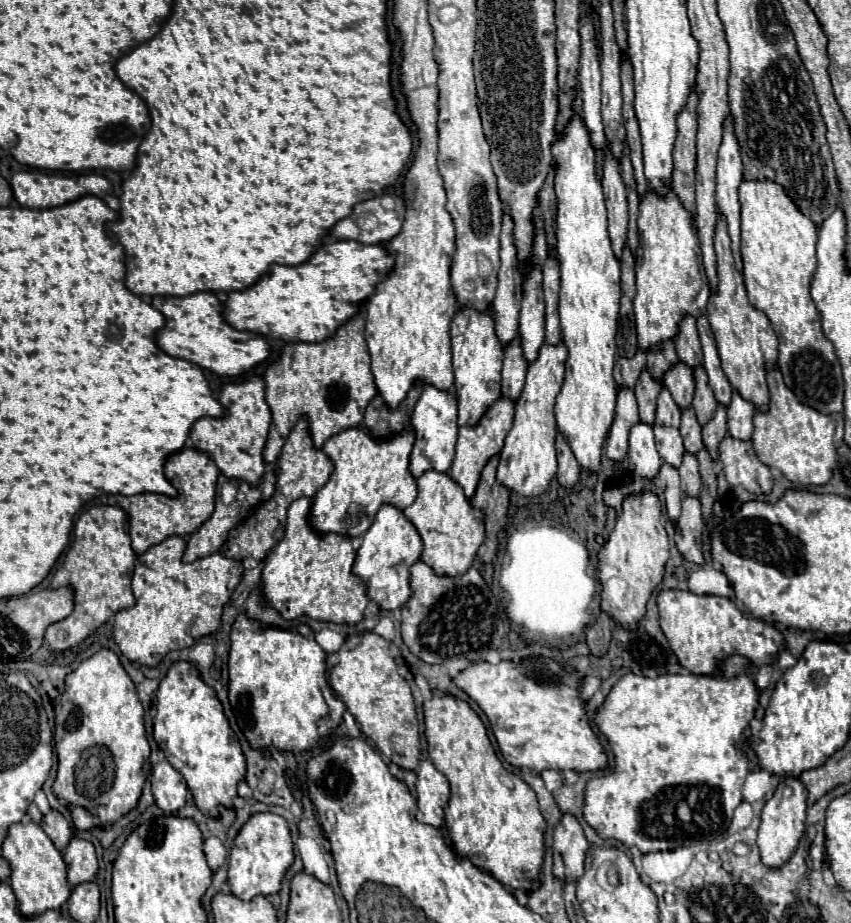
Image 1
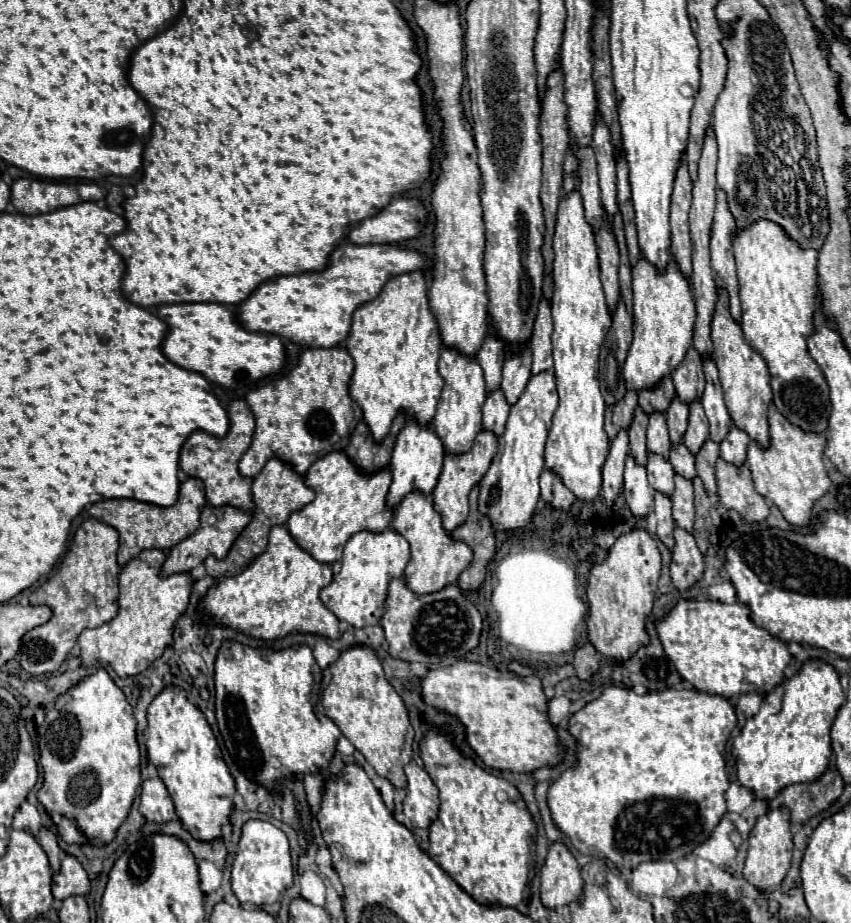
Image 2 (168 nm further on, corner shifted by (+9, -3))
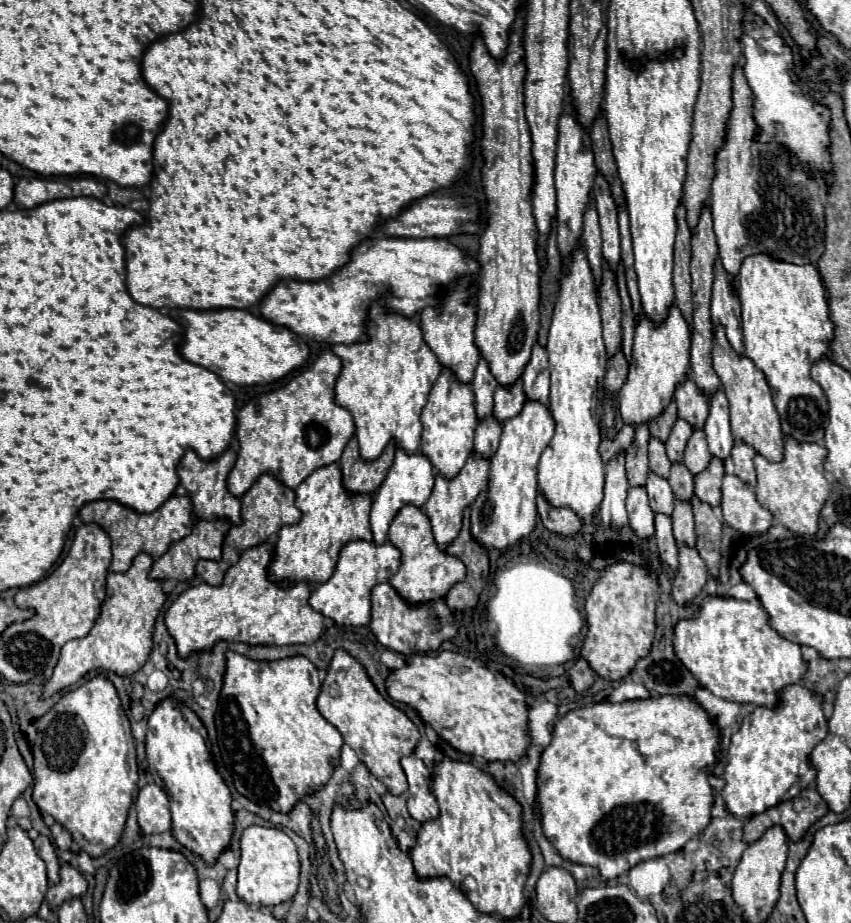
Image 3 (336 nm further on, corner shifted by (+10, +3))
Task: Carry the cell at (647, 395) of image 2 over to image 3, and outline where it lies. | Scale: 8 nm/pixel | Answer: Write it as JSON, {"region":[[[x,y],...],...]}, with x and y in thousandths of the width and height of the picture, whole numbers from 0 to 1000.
{"region":[[[790,433],[790,436],[780,442],[780,446],[773,449],[773,451],[761,459],[764,472],[776,475],[776,477],[780,479],[780,477],[785,475],[785,470],[787,470],[787,464],[790,464],[792,455],[794,455],[794,436]]]}

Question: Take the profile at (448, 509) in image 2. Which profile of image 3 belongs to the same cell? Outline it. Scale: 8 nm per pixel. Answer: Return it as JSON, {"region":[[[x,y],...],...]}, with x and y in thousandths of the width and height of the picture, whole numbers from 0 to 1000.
{"region":[[[555,490],[545,503],[545,507],[533,516],[533,518],[519,518],[517,514],[512,514],[512,527],[503,540],[503,544],[498,546],[498,555],[503,557],[505,566],[508,566],[508,576],[510,583],[515,587],[515,592],[522,596],[541,576],[543,572],[543,561],[545,561],[545,550],[552,548],[559,537],[571,529],[573,524],[573,507],[576,507],[576,498],[569,496],[564,490]]]}

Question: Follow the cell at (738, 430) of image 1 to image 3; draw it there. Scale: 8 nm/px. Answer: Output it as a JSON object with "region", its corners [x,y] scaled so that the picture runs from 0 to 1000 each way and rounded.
{"region":[[[863,477],[863,483],[860,483],[858,494],[851,498],[853,511],[855,514],[863,514],[870,520],[874,520],[874,522],[879,522],[879,524],[886,527],[888,524],[888,511],[886,511],[886,503],[884,503],[886,492],[888,490],[886,490],[884,483],[879,483],[872,477]]]}

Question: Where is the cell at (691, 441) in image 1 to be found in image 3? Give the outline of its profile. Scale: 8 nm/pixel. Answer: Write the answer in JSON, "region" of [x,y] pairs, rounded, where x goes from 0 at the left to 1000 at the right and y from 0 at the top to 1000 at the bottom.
{"region":[[[792,501],[790,503],[785,522],[787,522],[794,540],[804,540],[804,542],[813,540],[813,535],[816,535],[816,516],[811,514],[811,509],[806,507],[804,501]]]}

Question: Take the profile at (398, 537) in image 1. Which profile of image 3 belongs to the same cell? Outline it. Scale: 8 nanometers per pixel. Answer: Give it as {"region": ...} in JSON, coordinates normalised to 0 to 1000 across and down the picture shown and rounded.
{"region":[[[416,585],[409,587],[400,596],[400,605],[395,611],[392,622],[371,635],[371,639],[364,646],[364,657],[381,667],[395,672],[400,678],[430,678],[435,674],[435,641],[442,633],[456,631],[470,615],[472,611],[472,600],[470,596],[458,589],[442,589],[442,587],[430,587],[430,585]]]}

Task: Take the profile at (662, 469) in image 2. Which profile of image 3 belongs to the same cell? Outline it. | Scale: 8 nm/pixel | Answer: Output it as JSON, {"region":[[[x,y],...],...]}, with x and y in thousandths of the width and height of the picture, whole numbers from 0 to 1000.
{"region":[[[764,511],[761,520],[759,520],[759,531],[761,531],[764,548],[766,548],[769,555],[790,557],[790,553],[792,553],[792,533],[790,533],[783,518]]]}

